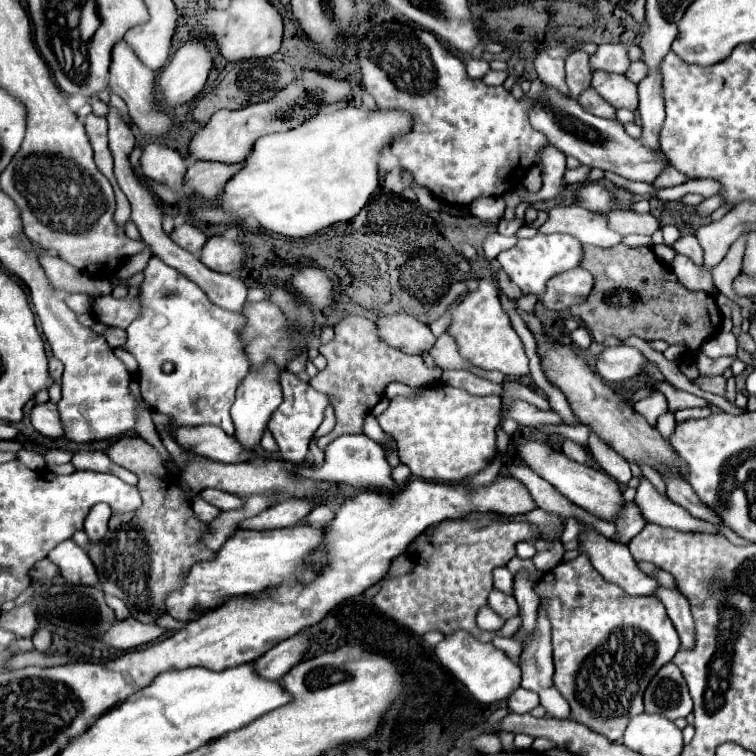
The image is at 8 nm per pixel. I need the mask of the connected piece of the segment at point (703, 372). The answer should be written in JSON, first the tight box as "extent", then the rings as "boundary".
{"extent":[696,352,734,376],"boundary":[[[702,352],[696,354],[696,366],[700,370],[700,376],[720,376],[720,374],[724,374],[726,368],[730,368],[730,364],[733,362],[734,359],[729,356],[711,359]]]}

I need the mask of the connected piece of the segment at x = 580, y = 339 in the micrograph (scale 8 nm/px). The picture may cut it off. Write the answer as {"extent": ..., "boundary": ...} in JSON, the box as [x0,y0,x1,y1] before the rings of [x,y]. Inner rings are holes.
{"extent":[572,326,592,348],"boundary":[[[578,326],[578,328],[572,332],[572,340],[574,340],[574,344],[576,344],[578,348],[588,348],[590,342],[592,342],[588,330],[582,328],[582,326]]]}

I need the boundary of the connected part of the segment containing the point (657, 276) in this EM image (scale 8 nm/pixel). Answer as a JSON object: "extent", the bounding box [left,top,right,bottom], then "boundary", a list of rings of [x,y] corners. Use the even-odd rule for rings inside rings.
{"extent":[570,246,722,354],"boundary":[[[586,246],[582,268],[594,276],[594,290],[584,304],[570,308],[570,314],[586,324],[596,342],[602,342],[606,336],[616,336],[620,340],[638,336],[644,340],[664,340],[670,346],[678,344],[684,346],[688,354],[696,354],[704,340],[714,336],[722,324],[714,296],[684,288],[676,274],[666,264],[662,264],[648,246]],[[614,264],[618,264],[616,280],[610,278],[606,270]]]}

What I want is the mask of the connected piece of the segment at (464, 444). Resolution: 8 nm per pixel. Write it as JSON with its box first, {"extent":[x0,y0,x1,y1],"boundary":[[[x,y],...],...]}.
{"extent":[378,384,500,482],"boundary":[[[430,384],[414,388],[414,396],[396,396],[388,408],[378,416],[378,424],[388,432],[396,444],[400,462],[406,464],[414,476],[430,482],[464,482],[486,468],[496,458],[496,424],[500,422],[500,396],[472,396],[462,388],[448,384]]]}

